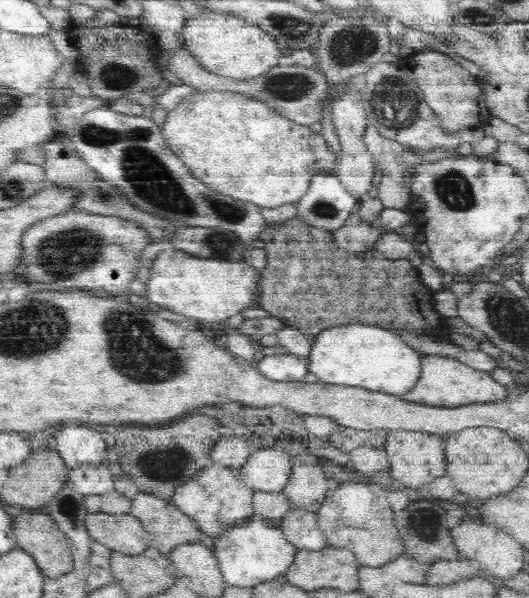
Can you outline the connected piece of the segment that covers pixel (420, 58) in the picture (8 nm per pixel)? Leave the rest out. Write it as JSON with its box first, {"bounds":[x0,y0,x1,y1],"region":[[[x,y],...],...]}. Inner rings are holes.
{"bounds":[401,49,486,135],"region":[[[427,49],[403,58],[401,65],[421,89],[431,113],[436,115],[441,127],[449,135],[461,129],[486,126],[479,119],[486,108],[481,85],[462,65],[449,59],[447,54]]]}

